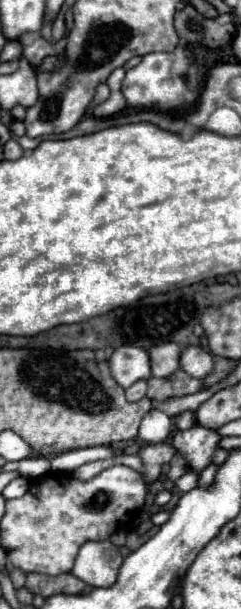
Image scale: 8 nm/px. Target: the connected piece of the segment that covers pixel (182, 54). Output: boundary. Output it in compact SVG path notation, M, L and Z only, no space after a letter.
M176 47L170 53L148 53L142 57L140 65L126 71L122 81L122 93L130 107L158 107L160 111L172 111L186 107L198 99L198 91L188 91L184 75L192 65L192 55L186 47Z

